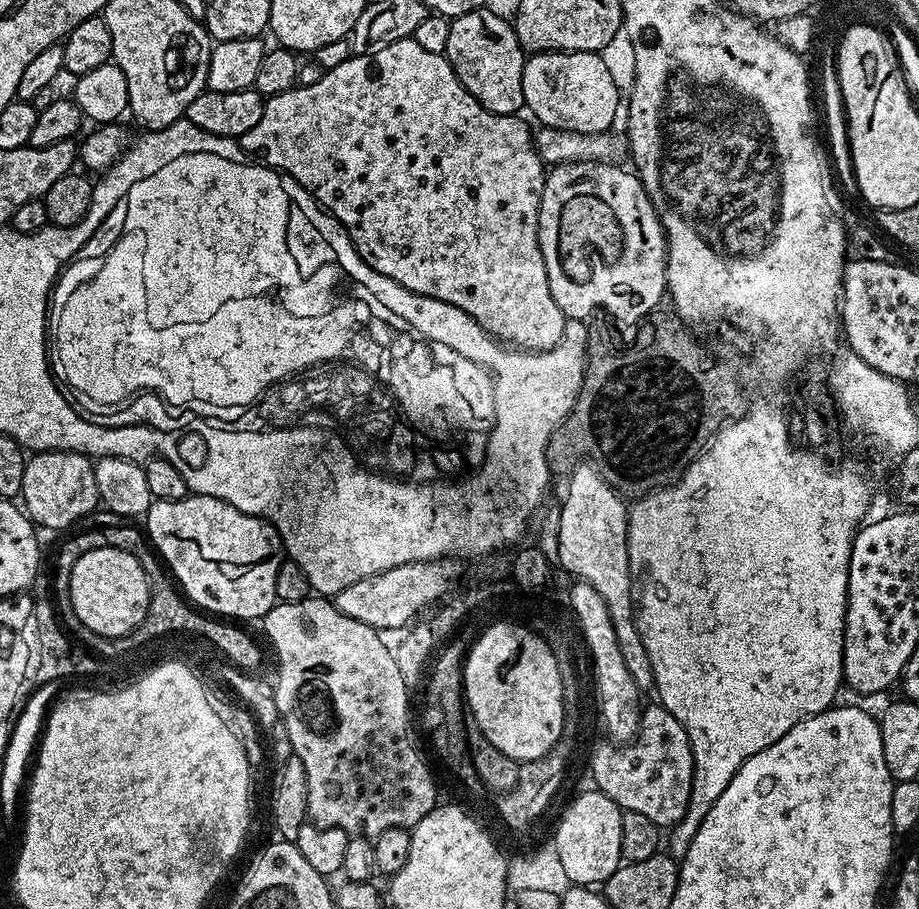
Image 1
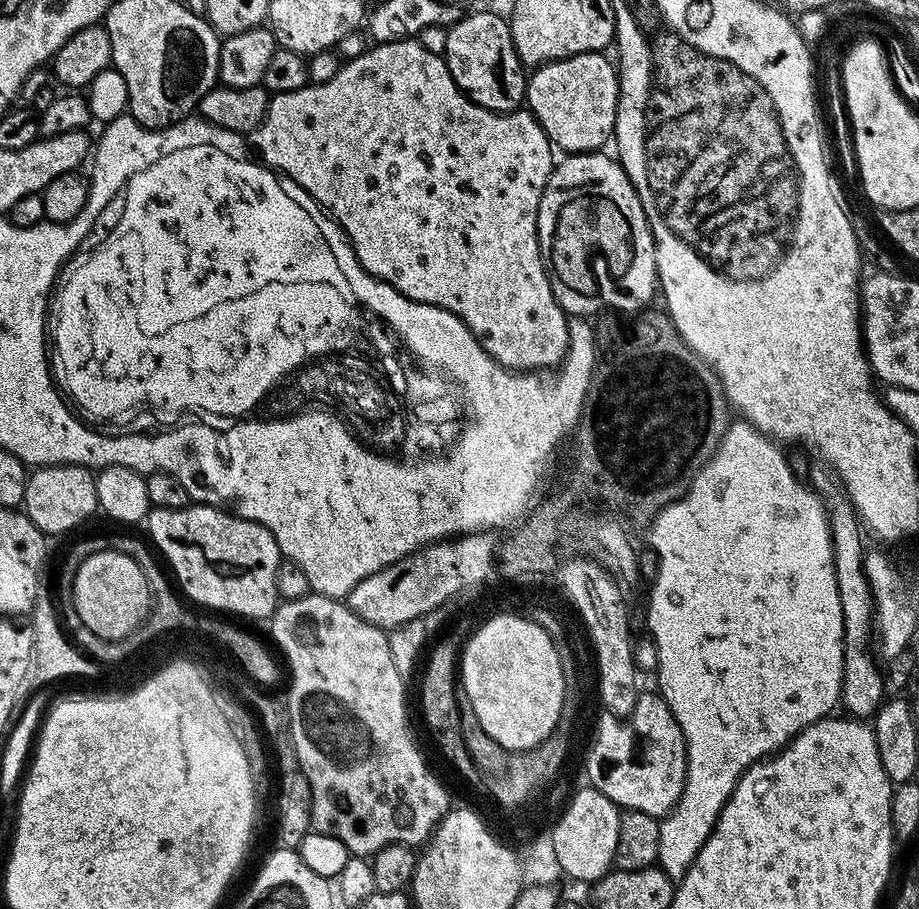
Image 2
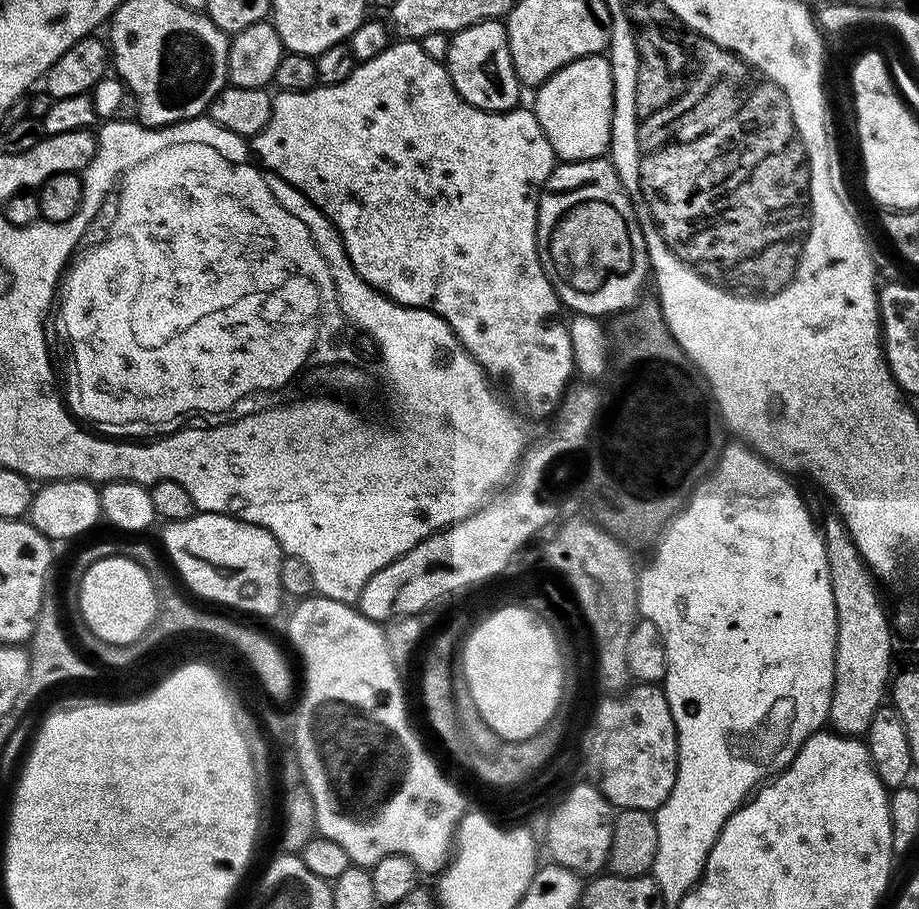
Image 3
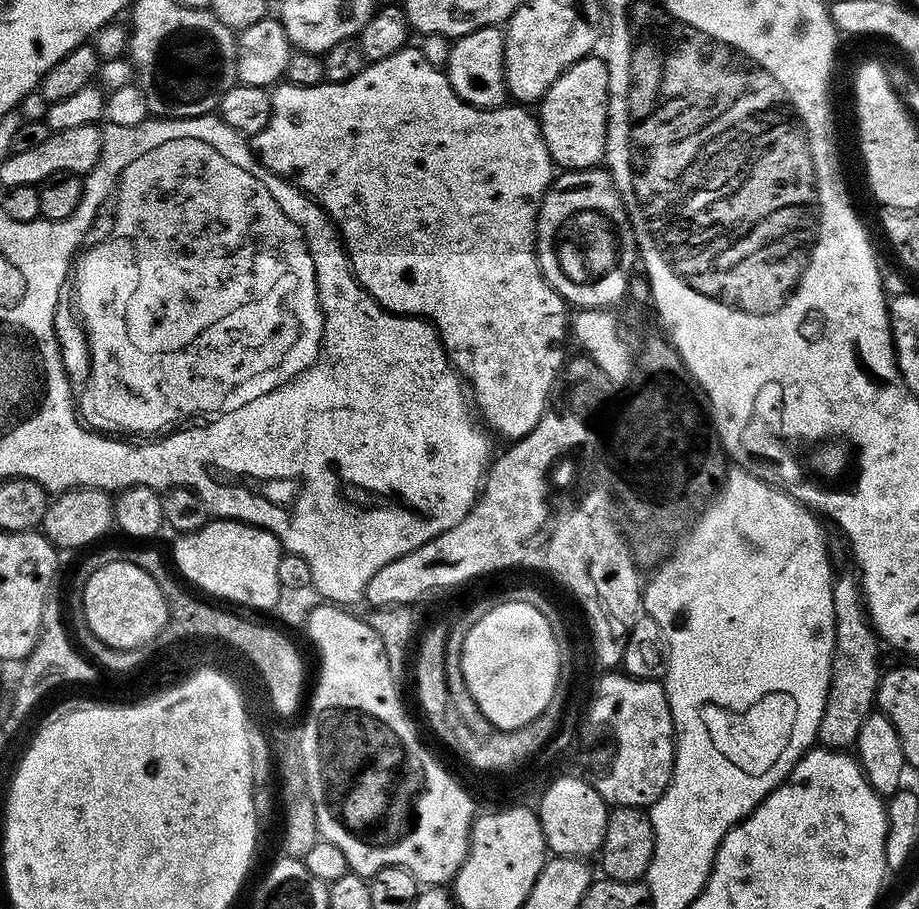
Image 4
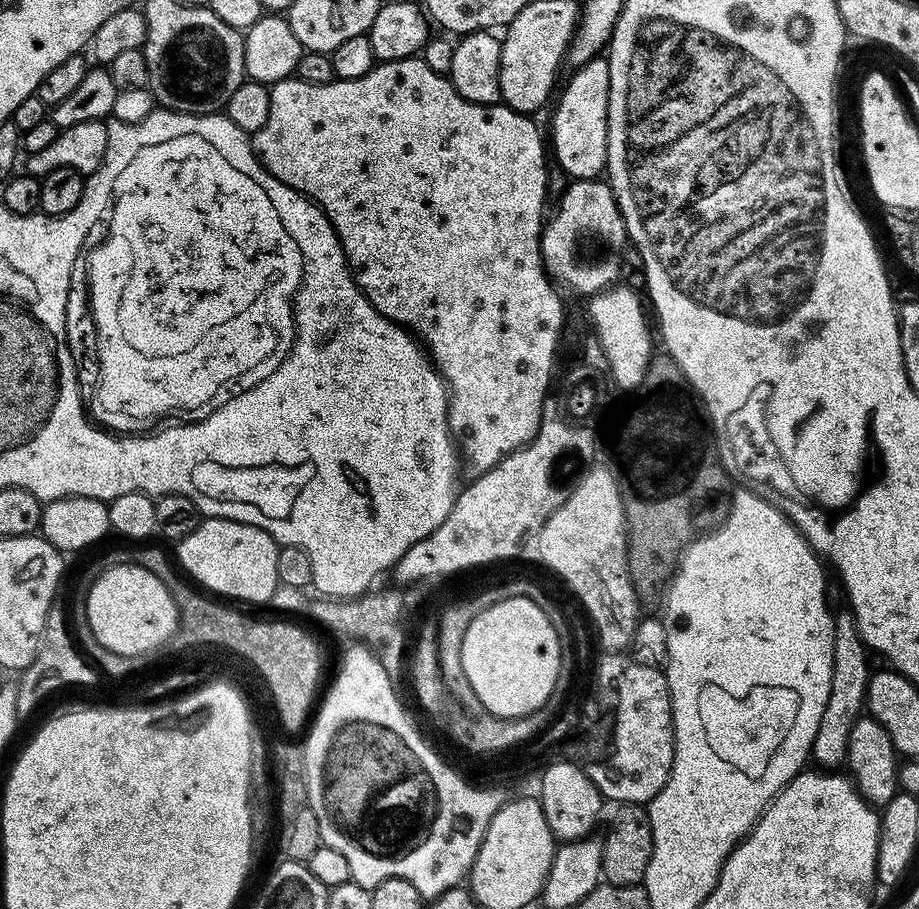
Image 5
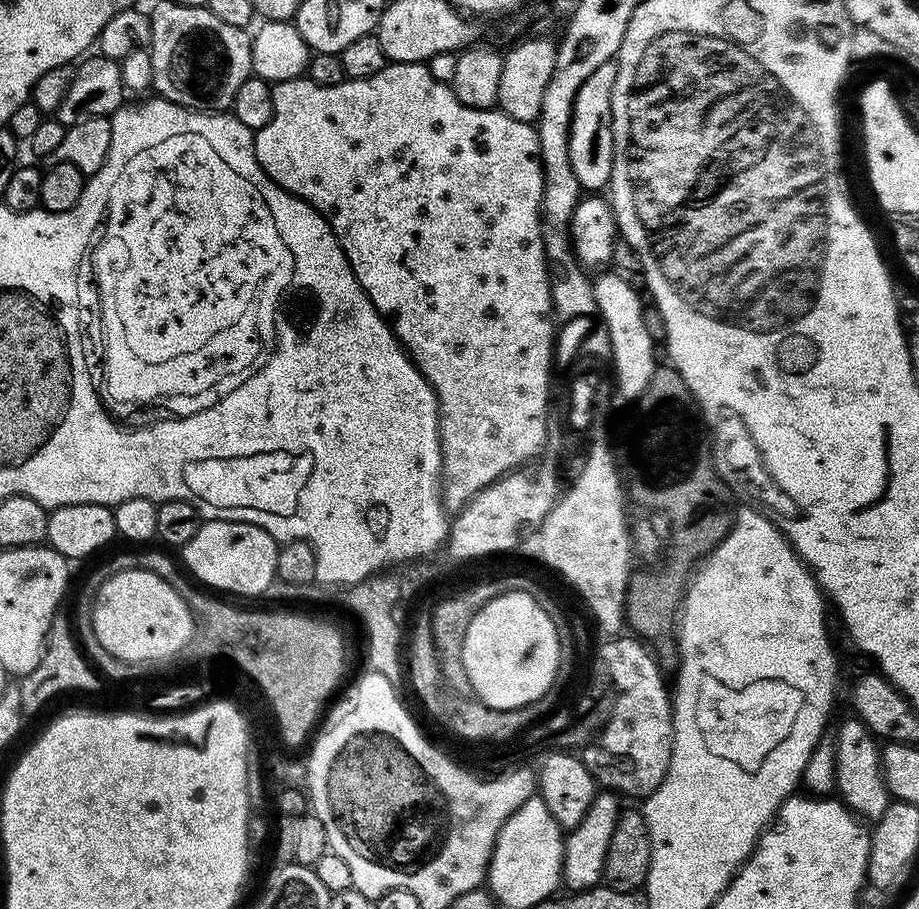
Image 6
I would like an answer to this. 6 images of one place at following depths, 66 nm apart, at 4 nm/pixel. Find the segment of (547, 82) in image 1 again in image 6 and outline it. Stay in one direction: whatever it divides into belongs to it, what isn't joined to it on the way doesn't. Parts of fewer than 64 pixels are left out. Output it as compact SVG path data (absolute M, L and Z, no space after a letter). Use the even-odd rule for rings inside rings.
M615 59L602 62L602 66L582 82L582 90L578 90L574 98L568 134L570 166L574 168L574 178L578 178L581 189L592 194L607 189L612 179L612 91L615 77Z

